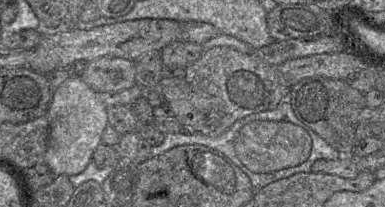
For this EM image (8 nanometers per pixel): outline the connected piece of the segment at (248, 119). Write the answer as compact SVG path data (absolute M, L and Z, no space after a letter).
M288 100L281 102L274 110L258 112L237 120L217 137L184 131L167 133L159 146L152 146L150 158L174 147L188 144L204 145L225 154L248 175L256 191L296 173L312 172L311 167L317 160L337 160L342 156L339 151L296 117Z

